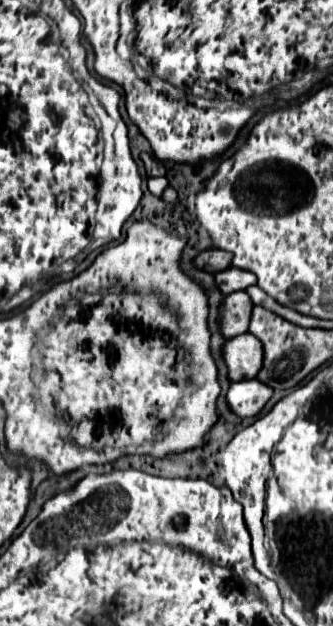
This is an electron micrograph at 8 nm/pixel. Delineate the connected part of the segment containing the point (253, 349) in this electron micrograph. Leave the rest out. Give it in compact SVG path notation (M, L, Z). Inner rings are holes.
M249 332L227 340L223 354L229 368L229 378L233 382L251 380L257 376L257 370L261 370L263 362L261 342L257 342L257 338L253 338Z

